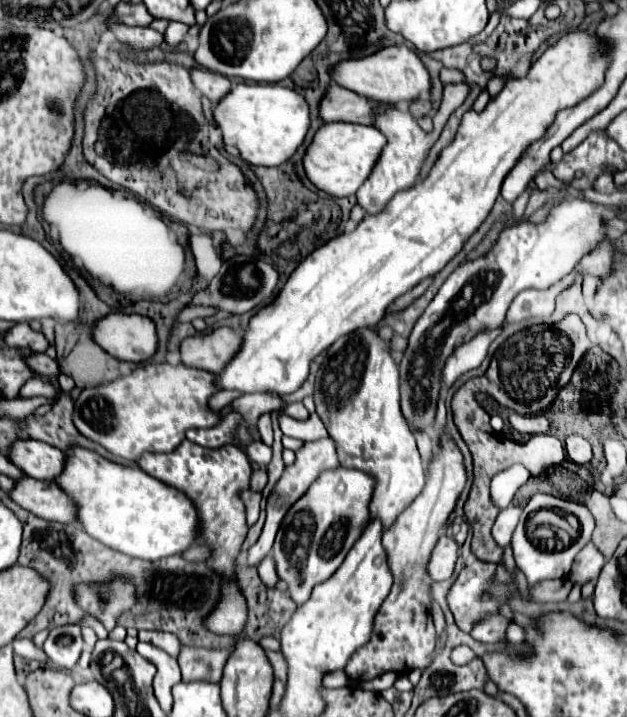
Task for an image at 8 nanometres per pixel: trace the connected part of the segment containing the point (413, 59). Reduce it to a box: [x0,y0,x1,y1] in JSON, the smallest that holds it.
[331,46,431,104]

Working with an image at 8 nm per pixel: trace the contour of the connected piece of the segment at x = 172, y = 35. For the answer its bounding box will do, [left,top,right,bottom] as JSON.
[165,22,189,48]

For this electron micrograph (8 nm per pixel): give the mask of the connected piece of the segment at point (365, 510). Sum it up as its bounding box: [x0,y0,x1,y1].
[273,466,375,604]

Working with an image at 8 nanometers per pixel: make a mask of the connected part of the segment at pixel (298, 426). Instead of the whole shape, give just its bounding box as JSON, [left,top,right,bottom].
[279,412,327,442]

